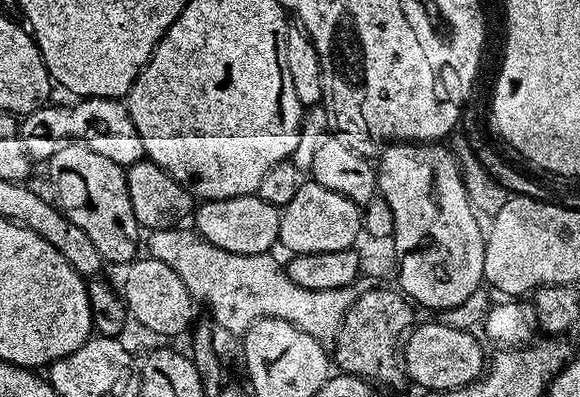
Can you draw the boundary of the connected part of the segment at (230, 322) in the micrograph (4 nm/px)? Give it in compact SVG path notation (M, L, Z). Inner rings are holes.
M177 226L151 231L147 253L151 259L165 262L174 270L195 301L208 305L209 315L219 329L224 328L237 336L245 334L253 322L272 317L297 326L324 347L333 347L350 306L380 284L378 278L363 275L350 286L336 290L304 290L290 281L273 253L234 254L206 242L198 232L187 228Z

